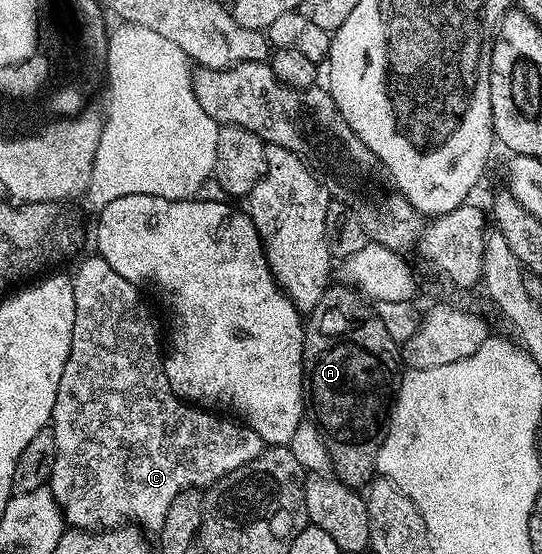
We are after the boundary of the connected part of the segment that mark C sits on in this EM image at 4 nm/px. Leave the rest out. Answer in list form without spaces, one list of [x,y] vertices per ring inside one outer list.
[[[92,253],[89,259],[82,260],[76,267],[76,275],[71,276],[71,281],[74,289],[74,337],[70,345],[70,357],[66,357],[66,369],[62,369],[62,381],[58,381],[58,397],[54,397],[54,409],[50,424],[56,446],[54,469],[50,480],[52,496],[58,501],[60,510],[64,513],[65,524],[72,529],[96,529],[99,527],[111,529],[128,524],[139,525],[144,529],[159,528],[160,524],[164,522],[170,503],[174,501],[174,497],[178,493],[182,493],[188,487],[208,489],[219,484],[229,473],[265,454],[266,444],[258,437],[258,433],[254,433],[254,429],[250,429],[245,424],[233,421],[228,417],[221,417],[211,410],[189,405],[172,392],[172,387],[168,384],[168,378],[164,372],[162,339],[160,343],[159,337],[156,336],[156,323],[152,320],[147,305],[140,300],[141,292],[133,283],[126,281],[126,277],[114,273],[114,269],[110,269],[110,265],[106,265],[106,261],[99,253]]]

